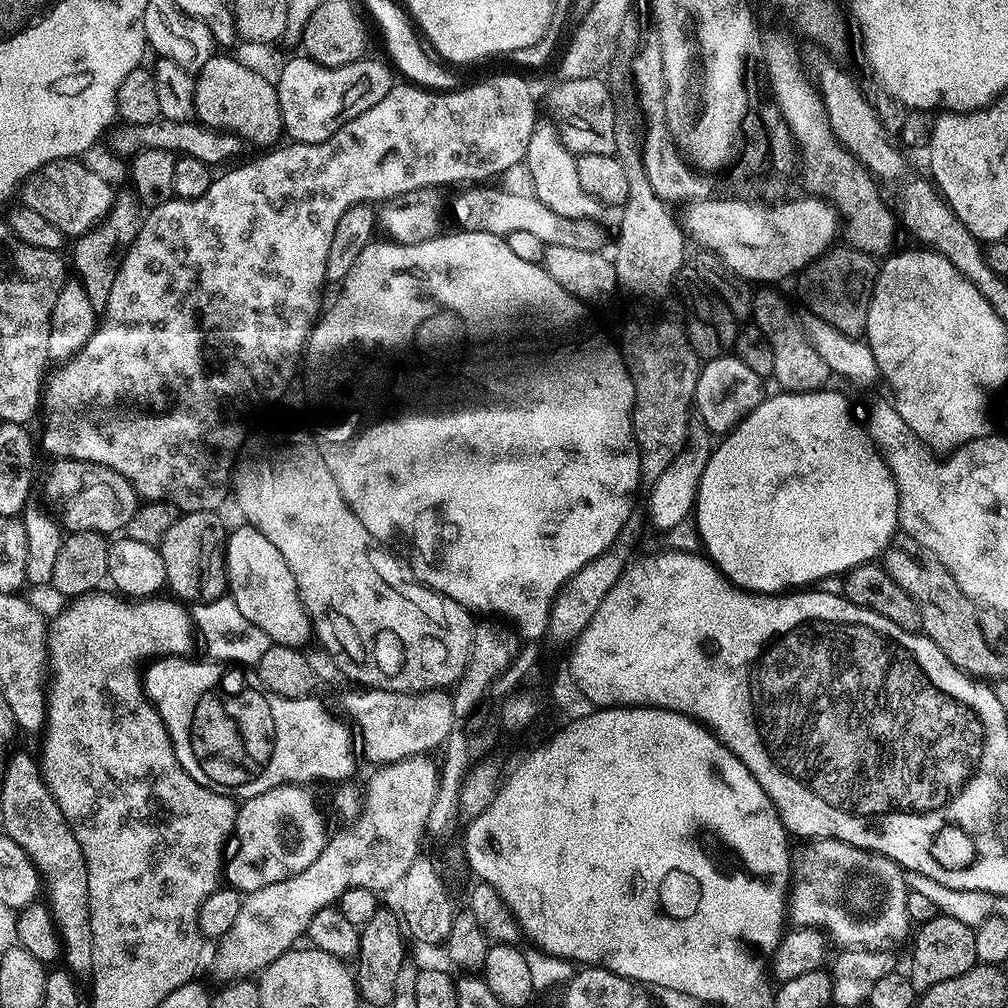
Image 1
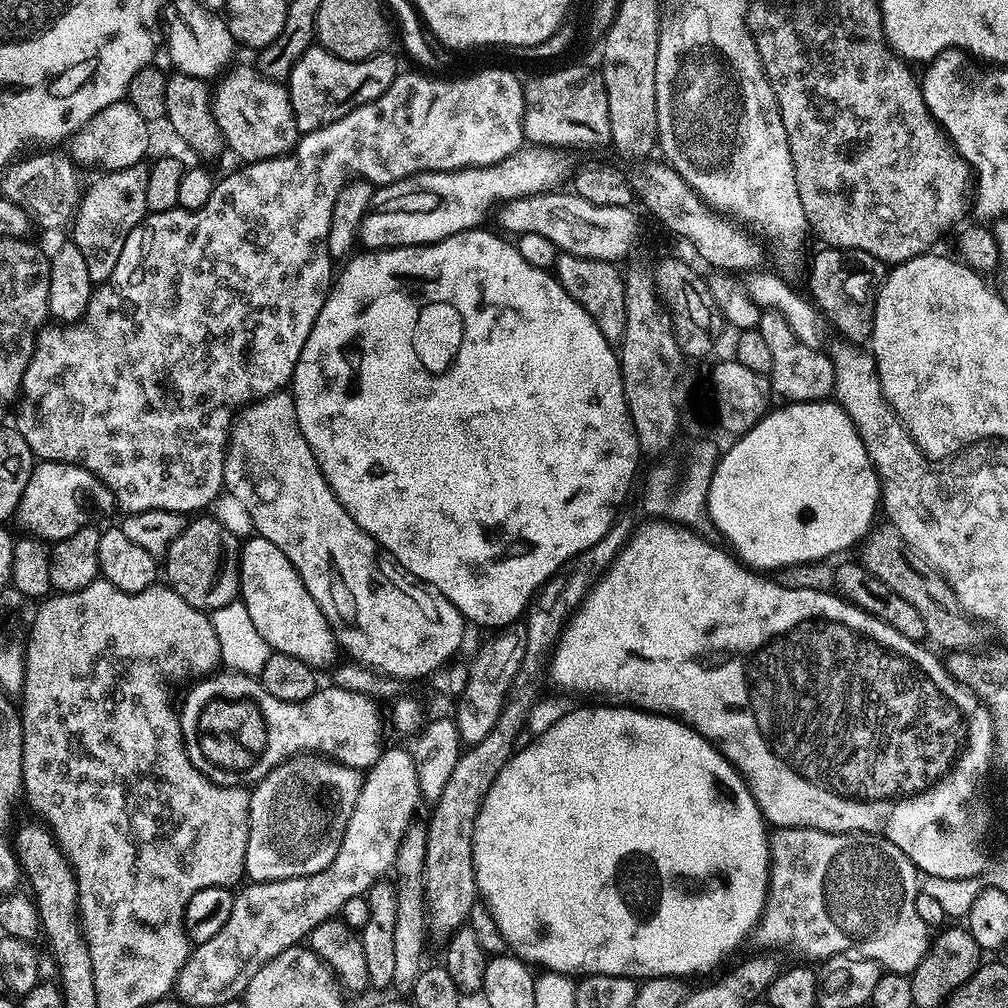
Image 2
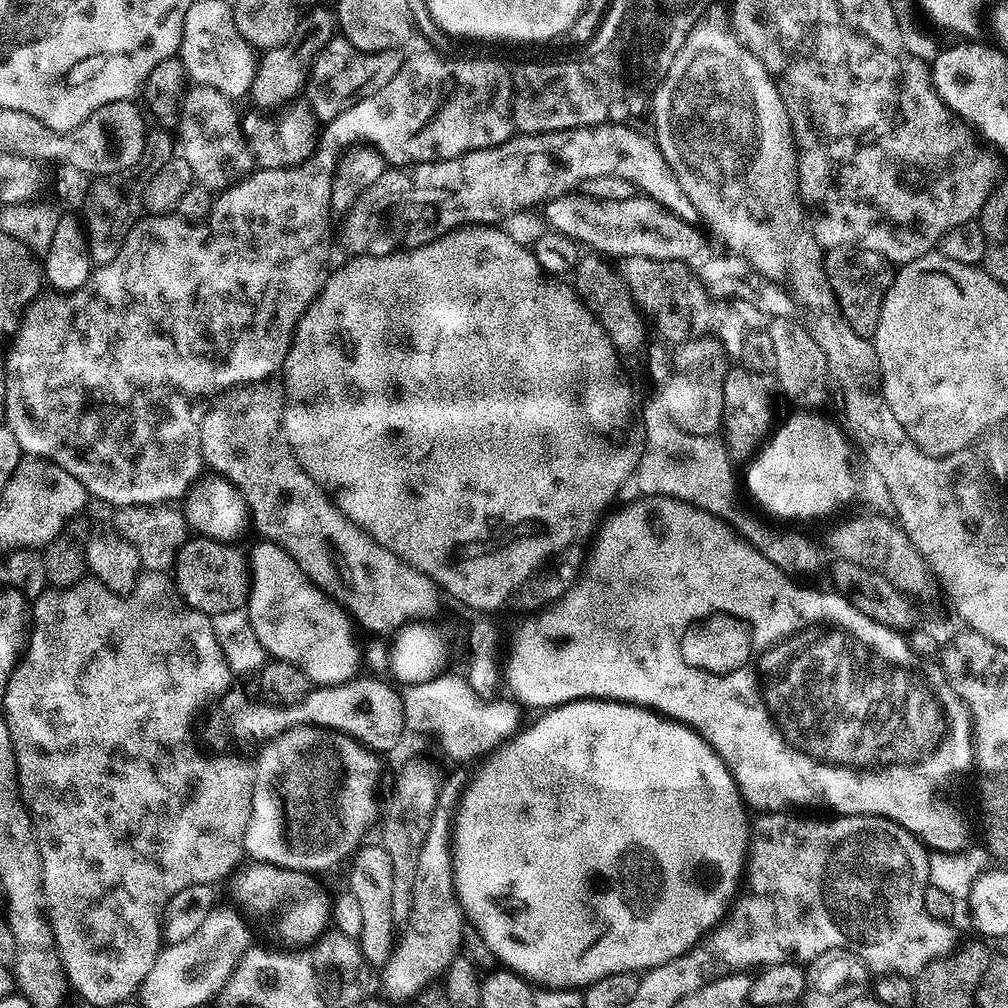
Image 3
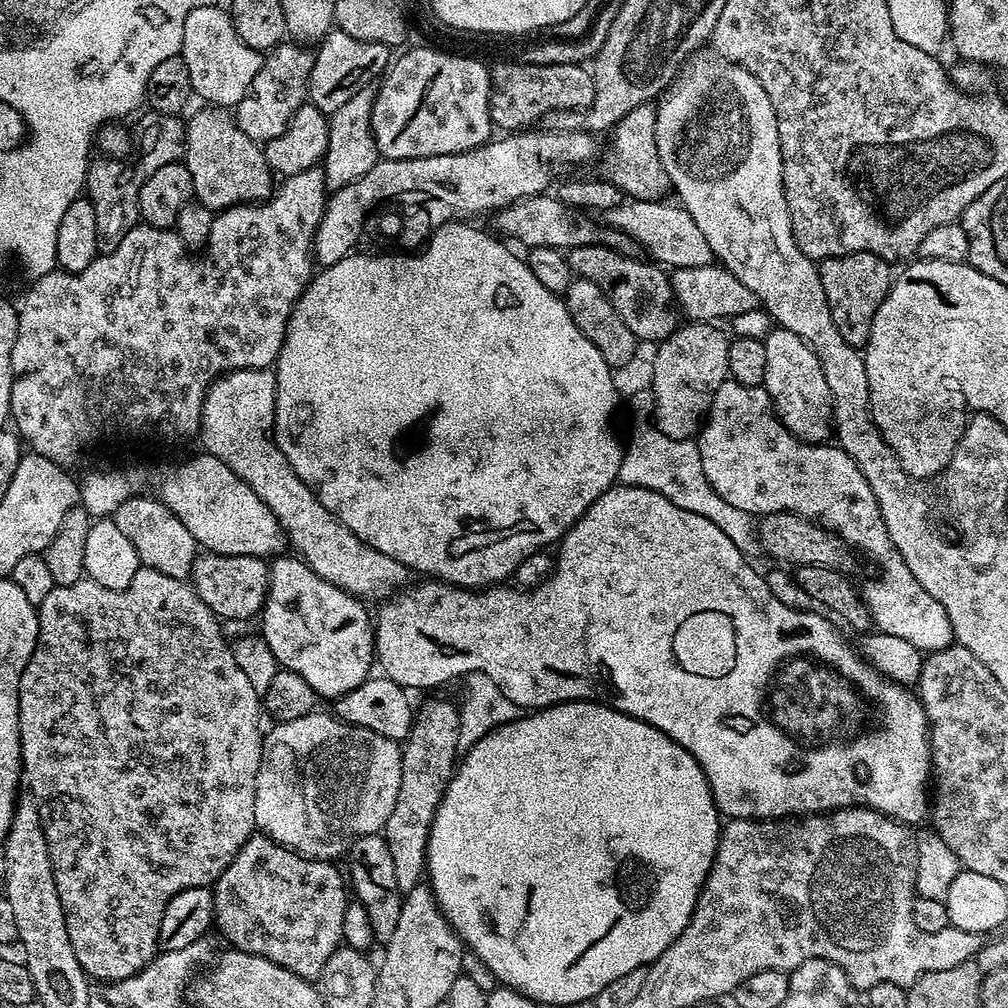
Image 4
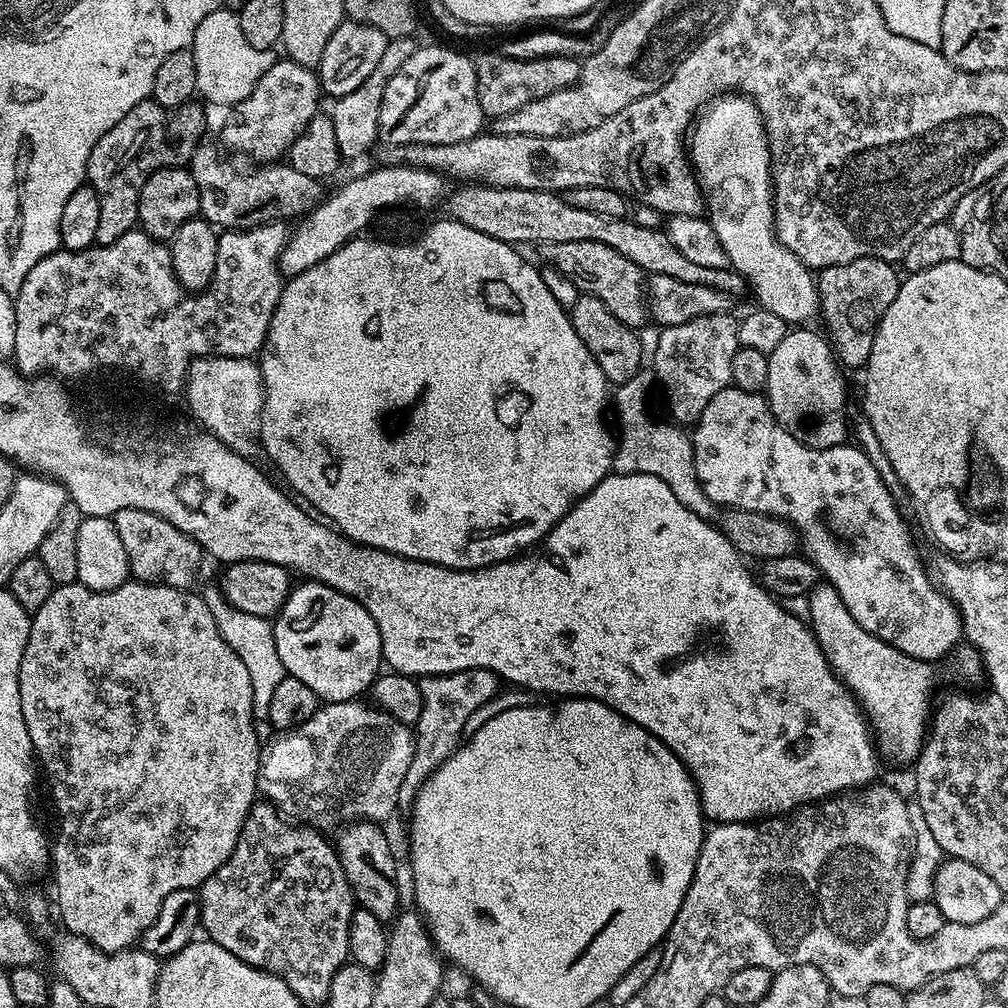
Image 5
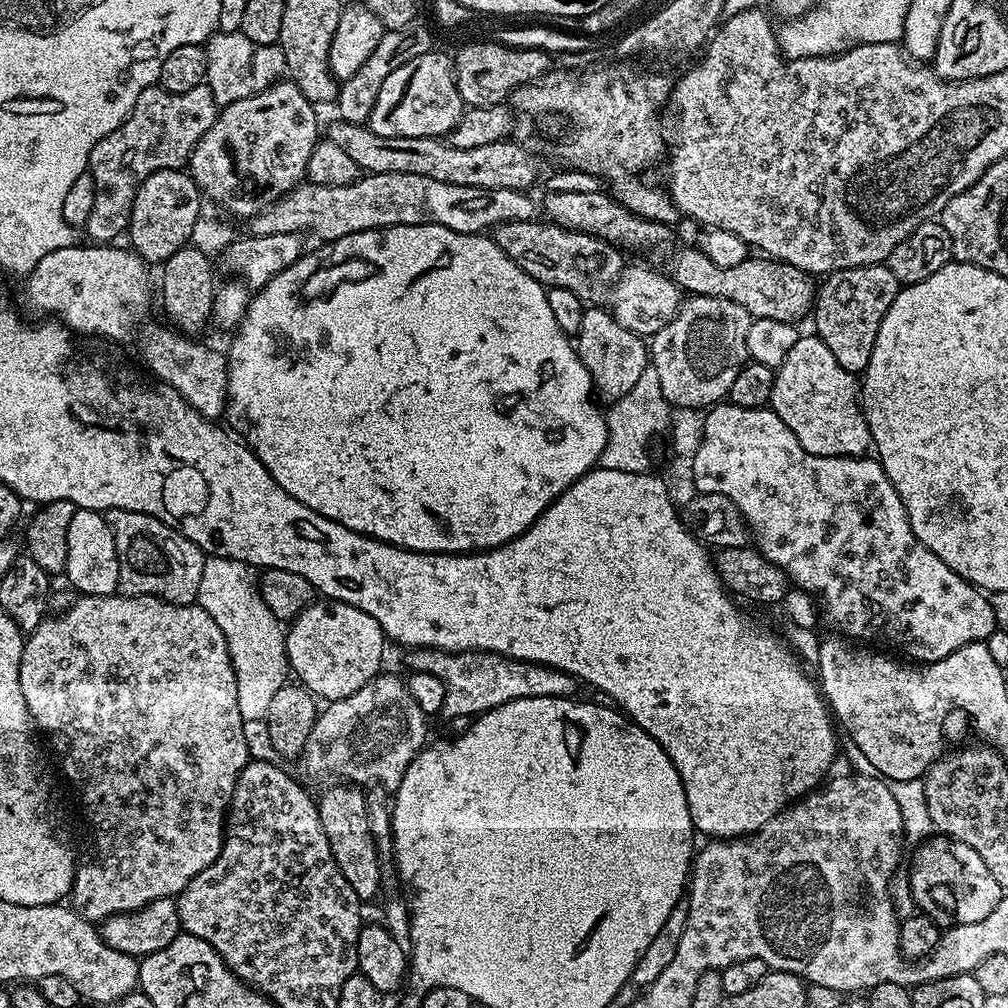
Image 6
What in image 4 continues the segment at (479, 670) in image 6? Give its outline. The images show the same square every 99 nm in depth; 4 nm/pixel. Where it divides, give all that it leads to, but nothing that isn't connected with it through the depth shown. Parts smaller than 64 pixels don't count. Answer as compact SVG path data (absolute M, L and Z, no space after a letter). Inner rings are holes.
M432 700L424 705L412 722L412 732L403 741L402 786L398 786L398 802L386 818L382 835L390 846L394 874L402 894L421 883L428 850L428 835L440 799L448 789L458 764L460 709L448 700Z

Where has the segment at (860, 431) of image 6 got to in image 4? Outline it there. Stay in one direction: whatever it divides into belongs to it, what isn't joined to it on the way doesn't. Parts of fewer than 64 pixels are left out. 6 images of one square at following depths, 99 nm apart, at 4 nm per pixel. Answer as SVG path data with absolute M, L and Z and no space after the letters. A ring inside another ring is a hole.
M776 326L763 338L766 346L766 374L763 388L772 399L772 409L788 431L809 444L823 444L833 435L832 391L826 382L822 362L806 340Z

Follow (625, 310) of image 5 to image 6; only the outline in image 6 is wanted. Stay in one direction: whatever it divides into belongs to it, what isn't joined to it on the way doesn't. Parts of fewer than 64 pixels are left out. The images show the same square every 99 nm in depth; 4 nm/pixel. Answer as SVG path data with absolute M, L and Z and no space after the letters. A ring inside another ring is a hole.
M537 219L522 222L506 222L491 229L490 235L515 264L530 278L540 284L554 288L565 288L588 306L600 306L609 299L612 286L626 267L621 249L608 244L585 232L571 232L559 224L543 222Z

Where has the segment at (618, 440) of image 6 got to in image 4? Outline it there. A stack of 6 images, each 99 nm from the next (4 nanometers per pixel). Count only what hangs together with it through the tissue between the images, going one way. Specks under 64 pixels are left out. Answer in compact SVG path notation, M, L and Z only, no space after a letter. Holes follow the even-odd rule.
M644 386L632 396L632 408L636 411L636 429L632 437L626 440L624 457L620 463L619 483L630 486L649 488L670 498L674 506L682 506L682 510L690 510L694 514L702 514L702 518L710 518L734 546L745 556L755 557L755 552L761 551L760 539L756 536L756 524L753 513L738 510L738 506L730 506L726 498L722 498L706 482L706 474L702 470L700 445L695 439L675 440L657 428L652 419L654 416L654 401L651 387Z

